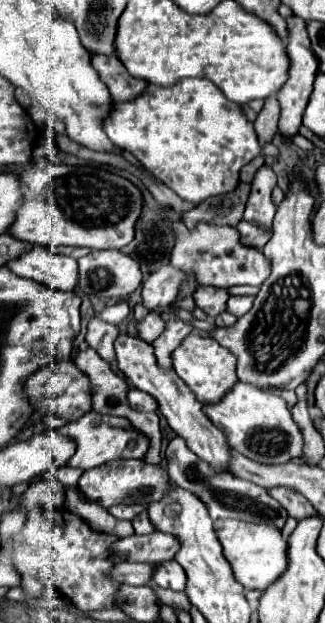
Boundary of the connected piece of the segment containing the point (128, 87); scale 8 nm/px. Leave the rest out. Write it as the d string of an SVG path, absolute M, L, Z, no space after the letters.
M91 55L91 65L107 85L113 101L135 99L135 95L141 95L147 87L143 79L131 77L115 55Z

